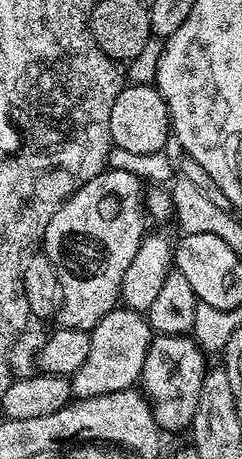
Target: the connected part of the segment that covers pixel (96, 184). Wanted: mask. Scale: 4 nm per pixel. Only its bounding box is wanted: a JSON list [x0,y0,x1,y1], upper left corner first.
[44,166,146,331]

